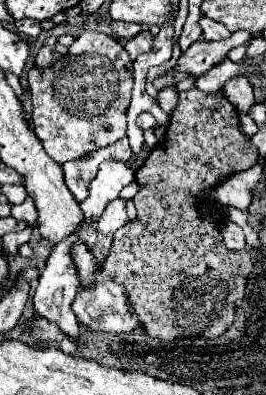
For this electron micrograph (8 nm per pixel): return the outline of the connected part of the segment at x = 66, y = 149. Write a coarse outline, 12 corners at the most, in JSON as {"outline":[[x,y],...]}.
{"outline":[[83,31],[27,73],[59,165],[125,137],[131,59]]}

